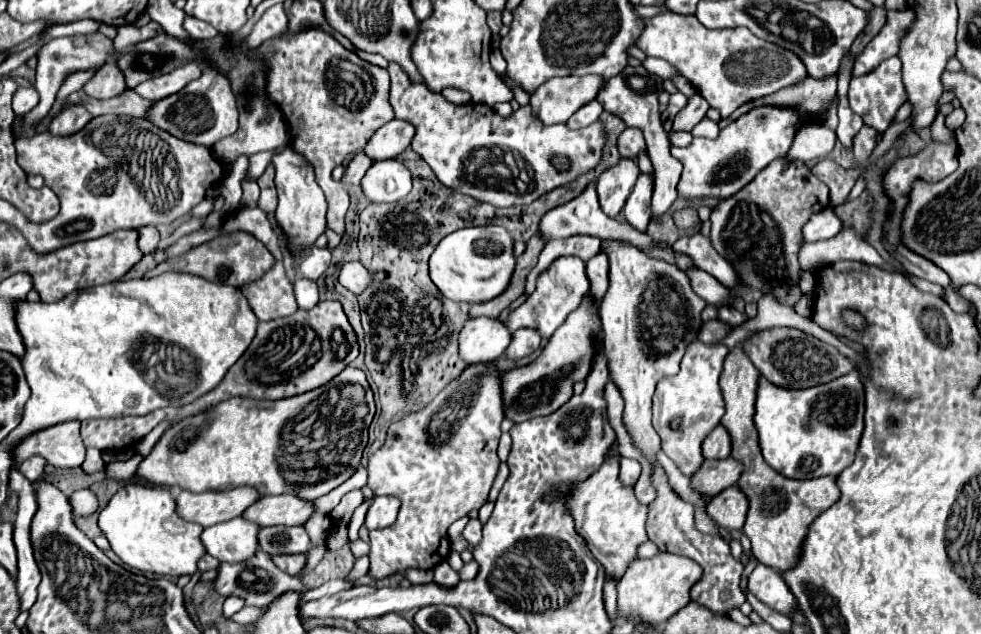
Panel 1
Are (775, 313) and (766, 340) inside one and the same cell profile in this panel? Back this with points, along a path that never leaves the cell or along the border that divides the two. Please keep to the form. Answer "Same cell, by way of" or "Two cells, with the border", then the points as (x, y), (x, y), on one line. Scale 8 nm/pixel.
Two cells, with the border (743, 343), (754, 332), (761, 332), (778, 326), (790, 327), (814, 335), (817, 339), (823, 340), (824, 343), (835, 347), (845, 356)

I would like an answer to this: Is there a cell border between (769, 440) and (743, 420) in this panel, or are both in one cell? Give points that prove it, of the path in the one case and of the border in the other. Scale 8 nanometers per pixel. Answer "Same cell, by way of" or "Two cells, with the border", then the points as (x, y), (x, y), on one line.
Two cells, with the border (761, 376), (758, 382), (754, 424), (758, 431), (760, 450), (765, 461), (777, 473), (789, 479), (807, 480), (827, 475), (838, 476)

